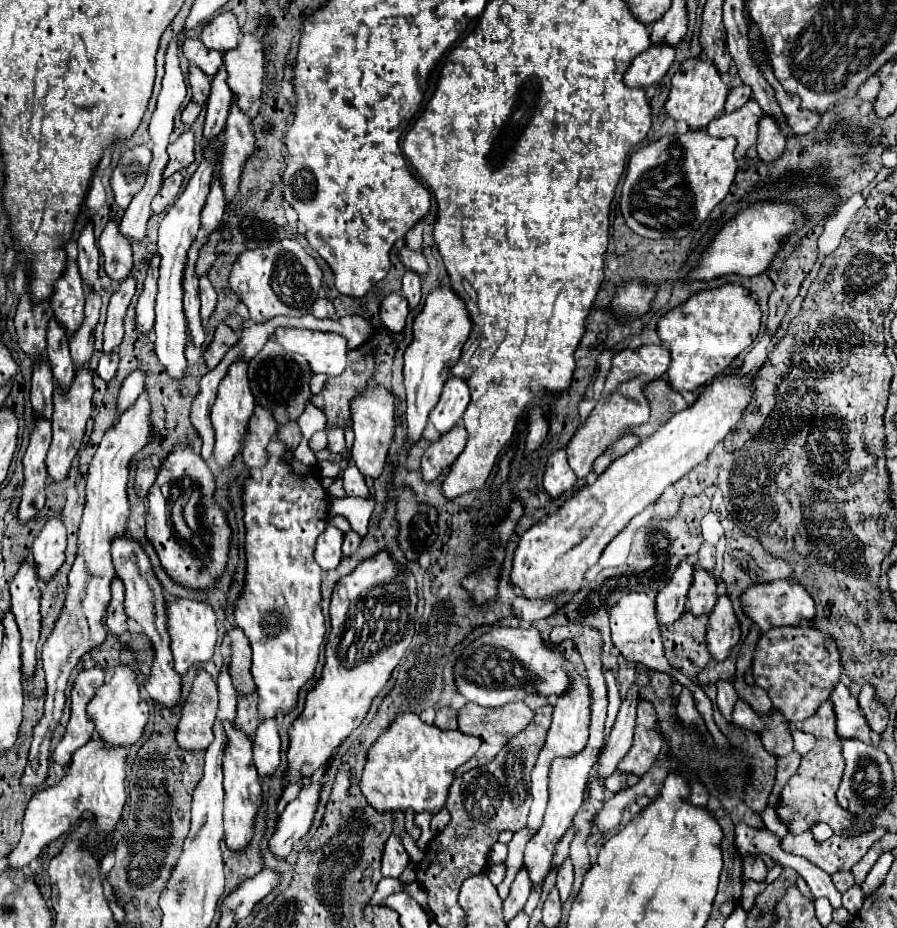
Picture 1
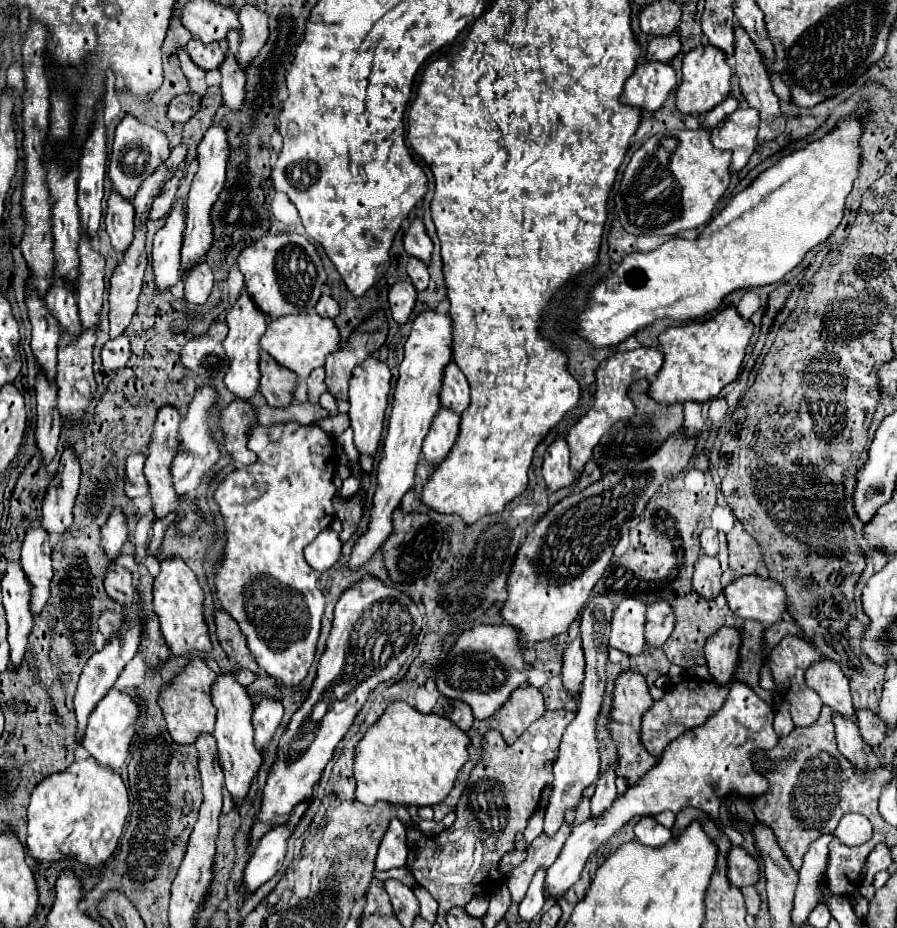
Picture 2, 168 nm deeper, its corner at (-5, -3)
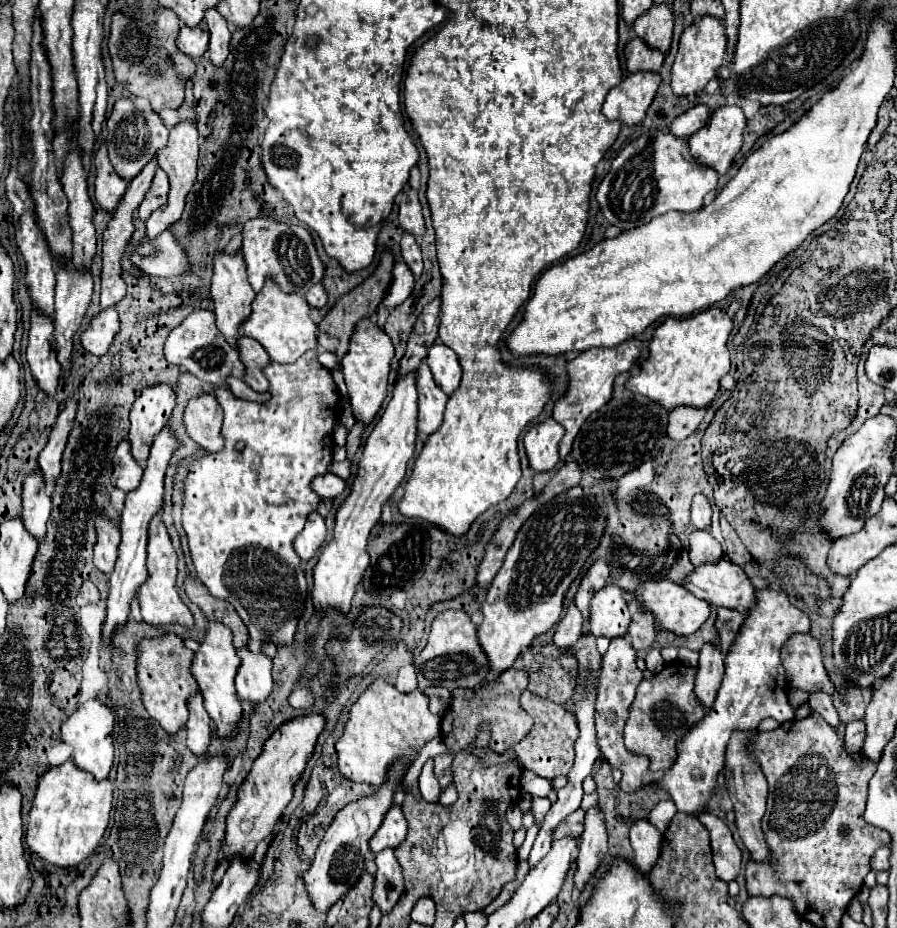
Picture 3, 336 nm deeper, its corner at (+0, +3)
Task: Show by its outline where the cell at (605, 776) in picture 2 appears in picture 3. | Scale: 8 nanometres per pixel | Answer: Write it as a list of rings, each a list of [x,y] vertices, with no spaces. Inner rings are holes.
[[[600,809],[586,811],[584,833],[580,841],[580,855],[576,859],[578,867],[574,873],[574,885],[582,891],[588,879],[598,871],[604,855],[608,851],[608,837],[604,827],[604,813]]]

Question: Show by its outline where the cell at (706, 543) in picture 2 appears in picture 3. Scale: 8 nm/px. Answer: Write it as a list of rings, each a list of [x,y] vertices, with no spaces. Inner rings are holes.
[[[694,495],[692,499],[692,523],[696,529],[706,529],[710,527],[710,517],[712,517],[712,509],[710,503],[706,499],[706,495]]]

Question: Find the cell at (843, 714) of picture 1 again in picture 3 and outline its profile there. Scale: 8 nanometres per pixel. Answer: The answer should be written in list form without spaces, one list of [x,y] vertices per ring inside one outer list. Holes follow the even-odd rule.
[[[794,633],[788,637],[780,649],[780,659],[790,687],[806,693],[826,691],[832,695],[834,685],[824,669],[820,643],[810,633]]]

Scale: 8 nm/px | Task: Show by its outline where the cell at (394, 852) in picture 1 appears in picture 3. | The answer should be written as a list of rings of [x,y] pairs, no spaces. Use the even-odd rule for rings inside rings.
[[[392,805],[390,811],[386,813],[380,829],[374,833],[372,841],[370,841],[370,849],[374,853],[382,851],[382,849],[396,849],[404,837],[406,837],[406,819],[404,819],[404,813],[402,813],[402,807],[400,805]]]

